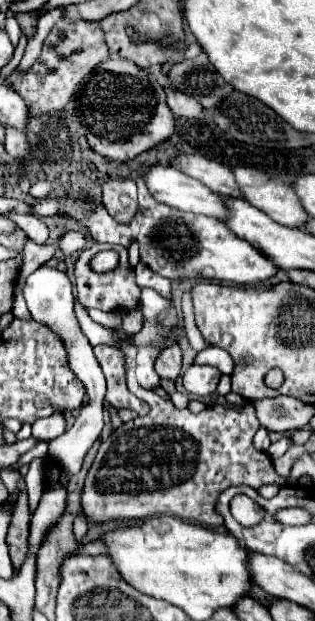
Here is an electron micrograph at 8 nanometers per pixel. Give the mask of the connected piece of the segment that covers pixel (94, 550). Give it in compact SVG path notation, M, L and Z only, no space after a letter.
M98 540L96 542L88 542L88 544L78 544L78 554L90 554L90 556L98 556L104 554L106 546L102 546Z

